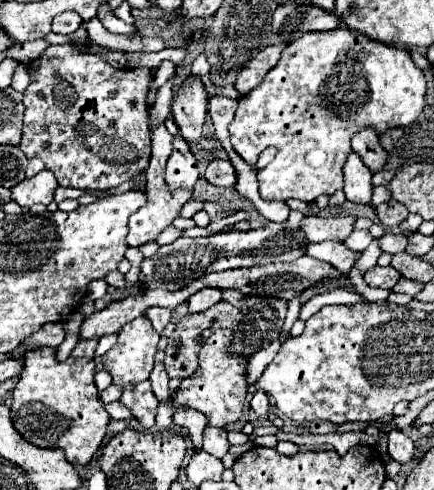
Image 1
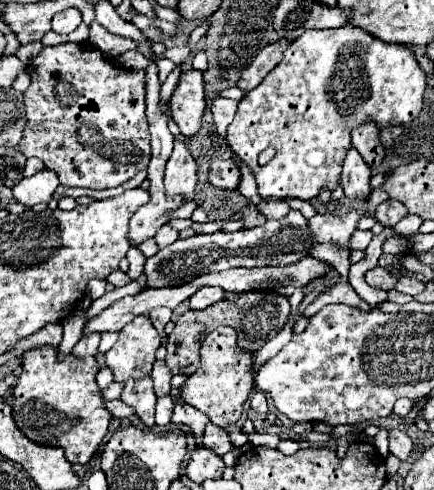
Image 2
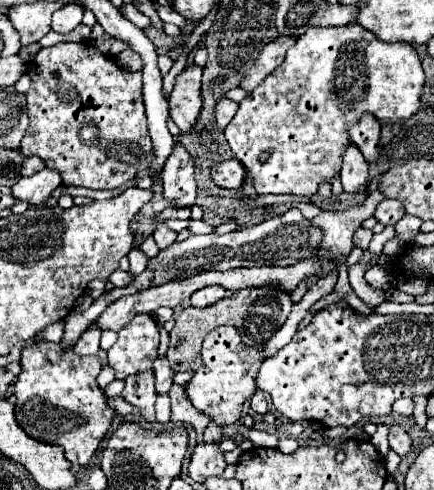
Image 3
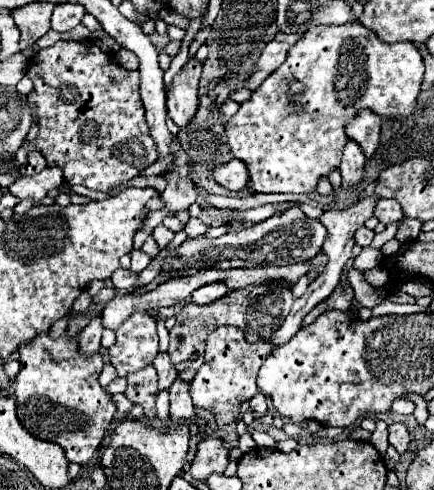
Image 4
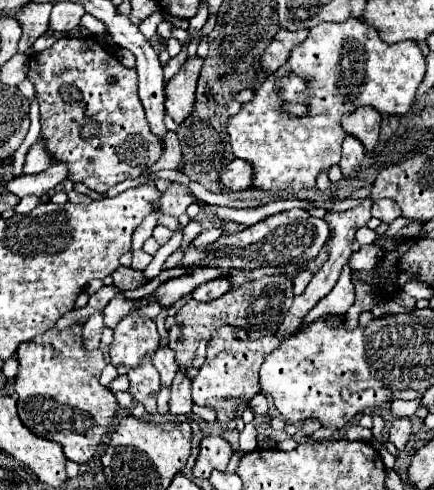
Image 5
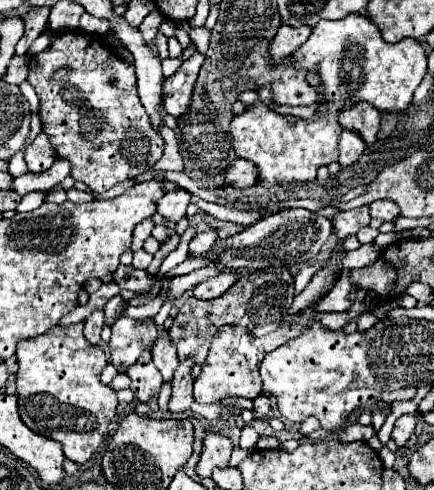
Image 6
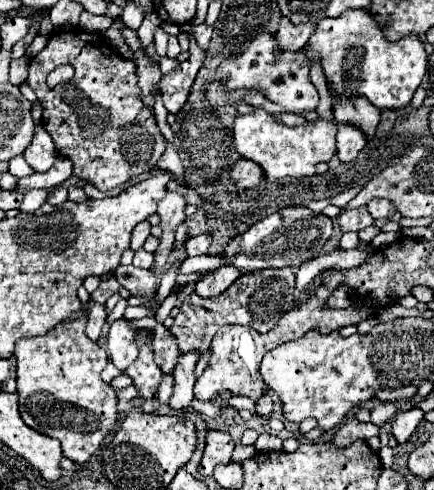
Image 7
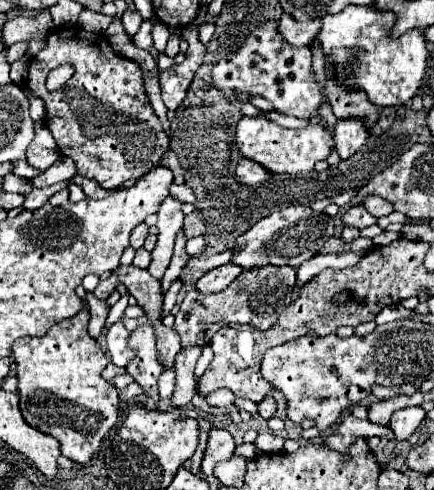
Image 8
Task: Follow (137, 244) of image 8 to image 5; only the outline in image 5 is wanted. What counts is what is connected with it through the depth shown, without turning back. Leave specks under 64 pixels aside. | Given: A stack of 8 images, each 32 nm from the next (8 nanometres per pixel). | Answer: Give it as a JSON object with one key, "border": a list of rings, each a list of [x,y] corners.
{"border":[[[154,210],[136,228],[132,237],[131,251],[142,249],[144,242],[152,236],[153,229],[158,225],[160,214],[158,210]]]}

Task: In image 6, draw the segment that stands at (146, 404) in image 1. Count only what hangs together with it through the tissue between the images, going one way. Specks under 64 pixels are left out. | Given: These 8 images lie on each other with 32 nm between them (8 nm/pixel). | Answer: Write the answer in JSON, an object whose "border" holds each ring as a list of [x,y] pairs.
{"border":[[[146,352],[144,356],[140,356],[138,364],[134,364],[134,368],[128,368],[126,374],[132,380],[130,390],[134,392],[136,400],[148,404],[150,410],[156,412],[158,410],[156,398],[158,398],[162,380],[160,380],[160,372],[156,372],[156,366],[152,364],[152,354]]]}

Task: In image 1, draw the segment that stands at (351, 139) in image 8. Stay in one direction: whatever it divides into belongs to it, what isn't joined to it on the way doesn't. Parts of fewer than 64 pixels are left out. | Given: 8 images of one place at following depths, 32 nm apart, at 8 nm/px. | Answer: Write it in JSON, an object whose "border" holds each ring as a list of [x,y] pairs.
{"border":[[[350,154],[344,166],[344,194],[354,204],[372,206],[372,172],[362,164],[360,156]]]}

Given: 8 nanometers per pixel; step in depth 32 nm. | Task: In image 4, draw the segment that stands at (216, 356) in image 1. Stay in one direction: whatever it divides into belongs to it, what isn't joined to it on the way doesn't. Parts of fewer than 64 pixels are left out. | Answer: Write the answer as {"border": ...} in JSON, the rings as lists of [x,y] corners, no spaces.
{"border":[[[220,326],[214,332],[210,332],[204,348],[204,364],[190,382],[190,396],[194,406],[212,412],[218,426],[236,422],[238,418],[234,416],[236,410],[240,410],[240,404],[250,400],[258,392],[256,376],[270,348],[272,344],[268,340],[248,344],[244,340],[244,334],[236,326]]]}

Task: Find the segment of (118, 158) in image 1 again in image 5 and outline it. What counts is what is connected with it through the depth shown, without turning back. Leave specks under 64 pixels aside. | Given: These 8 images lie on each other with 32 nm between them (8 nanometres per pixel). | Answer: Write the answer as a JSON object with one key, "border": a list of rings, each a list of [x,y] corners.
{"border":[[[94,36],[60,38],[54,46],[34,54],[30,58],[28,78],[36,88],[36,100],[40,106],[40,138],[44,140],[52,162],[66,164],[70,182],[82,182],[90,190],[104,194],[126,178],[138,178],[162,156],[162,144],[152,136],[148,122],[144,120],[136,70],[122,66],[96,42]]]}

